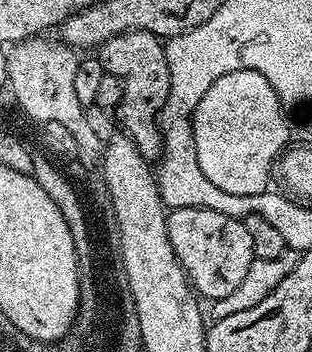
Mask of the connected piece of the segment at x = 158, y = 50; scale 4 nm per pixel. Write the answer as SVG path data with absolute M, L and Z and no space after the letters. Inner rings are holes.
M146 31L119 33L101 44L99 58L105 74L116 77L121 85L121 100L115 108L115 116L121 122L120 130L146 160L156 160L162 149L159 116L165 104L165 94L169 91L165 43Z

